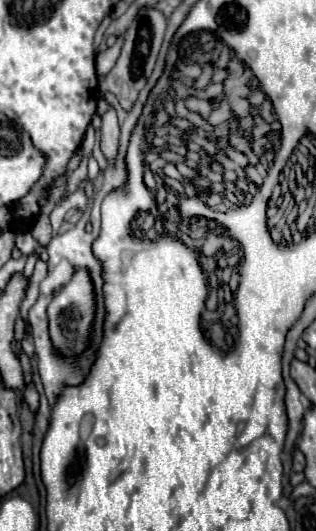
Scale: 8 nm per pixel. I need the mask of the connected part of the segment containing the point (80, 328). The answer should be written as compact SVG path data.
M77 270L71 278L71 282L67 282L61 292L53 298L53 302L49 304L49 318L51 318L51 338L55 344L55 350L61 354L71 354L71 352L81 352L87 348L87 340L89 340L89 332L91 332L91 322L95 316L95 296L93 296L93 286L91 286L91 278L87 274L87 270Z

